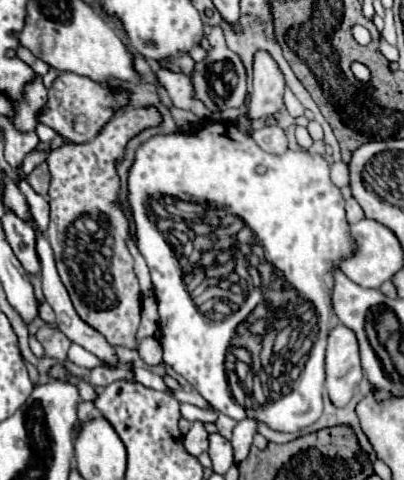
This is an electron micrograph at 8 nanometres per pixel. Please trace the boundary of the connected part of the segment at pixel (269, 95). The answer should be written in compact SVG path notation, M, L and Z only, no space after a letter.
M266 51L254 53L254 89L250 95L248 115L250 119L258 117L270 117L274 115L282 105L282 93L284 93L284 75L278 69L276 61Z

